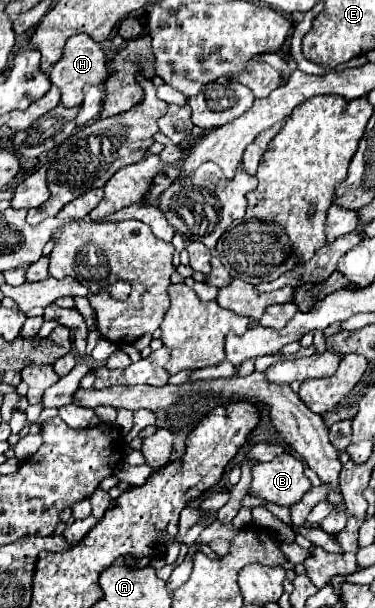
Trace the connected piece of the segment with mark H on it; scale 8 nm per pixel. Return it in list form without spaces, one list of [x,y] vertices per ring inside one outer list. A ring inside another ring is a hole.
[[[72,35],[62,51],[62,57],[52,65],[50,69],[50,81],[60,89],[62,93],[62,105],[64,107],[76,107],[80,105],[80,99],[84,99],[84,87],[86,85],[100,85],[106,75],[106,57],[98,43],[94,43],[88,35]]]

